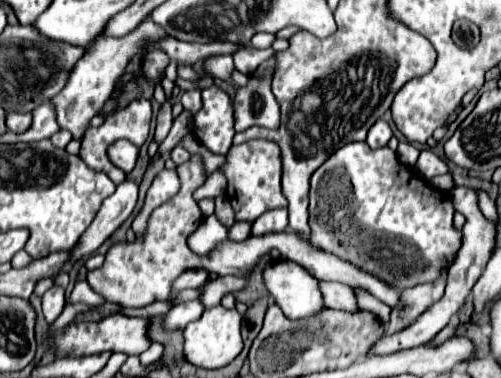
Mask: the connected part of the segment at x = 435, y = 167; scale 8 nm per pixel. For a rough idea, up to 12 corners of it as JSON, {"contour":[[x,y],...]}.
{"contour":[[430,148],[416,162],[426,180],[446,174],[448,166]]}

